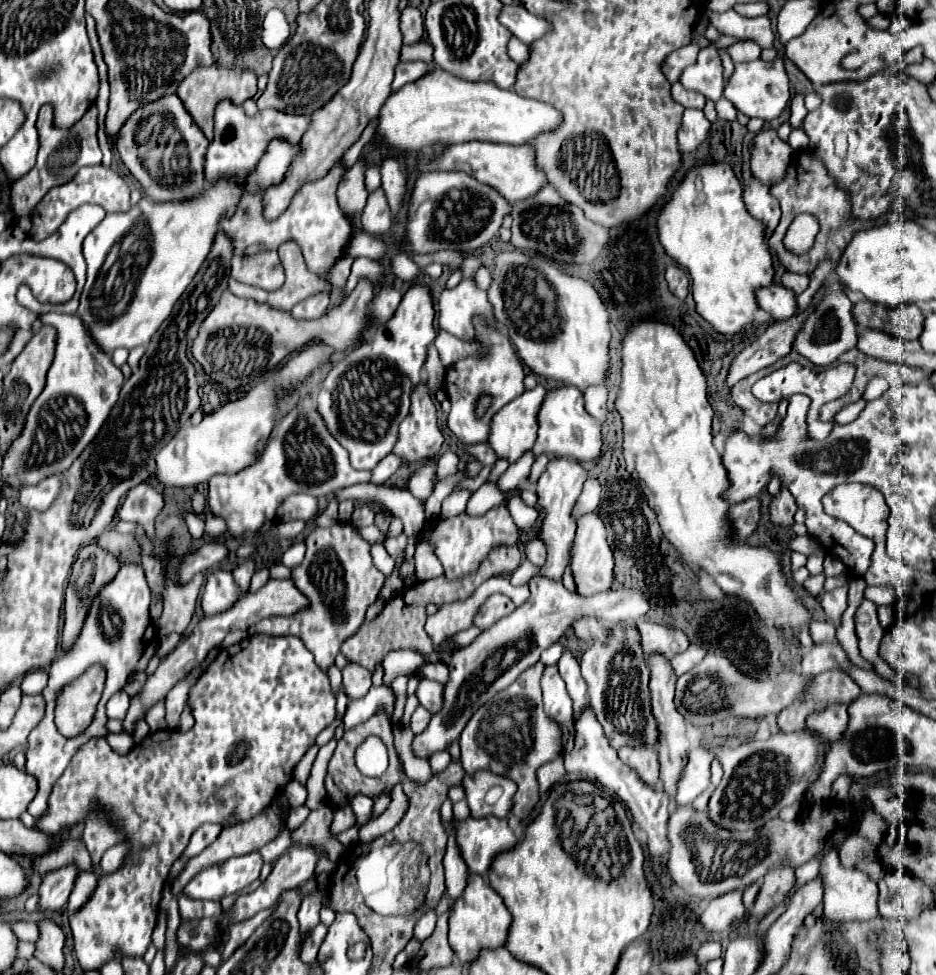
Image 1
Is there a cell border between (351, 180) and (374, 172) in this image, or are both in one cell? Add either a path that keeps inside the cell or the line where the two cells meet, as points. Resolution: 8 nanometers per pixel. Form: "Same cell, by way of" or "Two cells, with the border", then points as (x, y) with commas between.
Two cells, with the border (367, 165), (365, 168), (364, 183), (366, 189), (369, 192)

